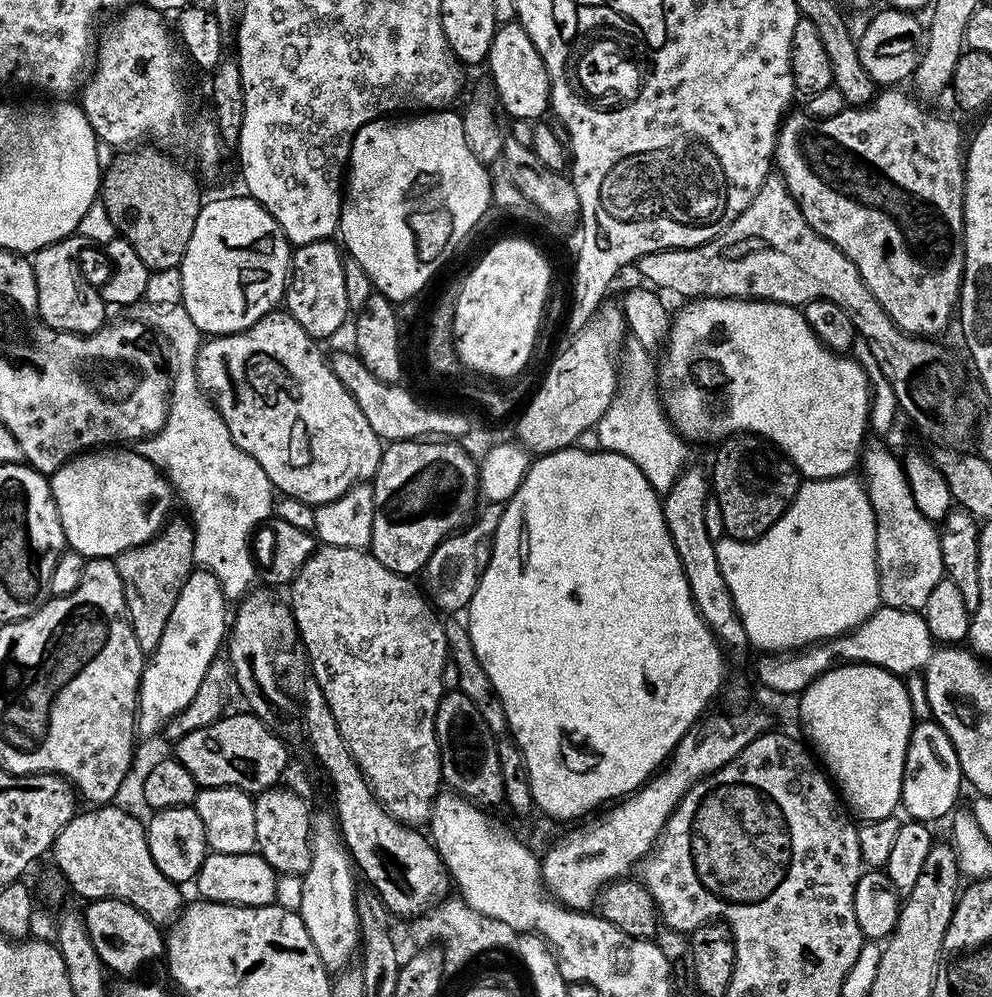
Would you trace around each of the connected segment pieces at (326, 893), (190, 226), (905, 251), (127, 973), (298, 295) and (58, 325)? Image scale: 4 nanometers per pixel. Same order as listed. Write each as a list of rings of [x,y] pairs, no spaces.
[[[317,811],[312,817],[312,862],[310,870],[304,872],[300,882],[298,911],[306,926],[306,934],[310,934],[314,942],[314,950],[318,950],[318,958],[322,958],[325,968],[332,974],[349,967],[361,947],[356,880],[358,876],[354,871],[352,856],[343,842],[333,815],[329,811]]]
[[[136,146],[131,150],[120,150],[113,155],[112,161],[102,172],[99,199],[103,201],[106,214],[110,216],[117,233],[123,240],[130,242],[130,246],[134,246],[134,250],[138,250],[138,258],[142,258],[142,262],[146,262],[149,270],[156,272],[179,268],[183,262],[183,255],[186,254],[186,248],[190,243],[190,236],[194,231],[194,224],[202,205],[199,184],[201,181],[183,163],[180,165],[176,158],[169,155],[167,151],[156,146],[140,147],[144,146]]]
[[[900,86],[885,87],[883,90],[875,93],[875,99],[872,100],[870,106],[848,106],[836,116],[817,118],[815,116],[809,116],[807,111],[804,110],[800,110],[800,112],[796,112],[797,110],[789,111],[781,123],[779,134],[776,136],[776,155],[774,157],[774,164],[782,173],[784,180],[788,184],[789,190],[791,190],[793,196],[795,196],[798,206],[802,210],[802,218],[806,218],[806,222],[810,222],[810,226],[815,232],[825,236],[832,244],[836,244],[838,250],[842,250],[842,254],[846,254],[846,258],[850,258],[850,262],[854,262],[854,266],[858,266],[858,274],[862,274],[862,282],[866,282],[870,294],[874,294],[874,298],[878,298],[882,310],[886,310],[886,314],[890,314],[890,318],[896,323],[897,328],[901,328],[902,331],[917,338],[936,338],[939,337],[939,332],[942,331],[951,320],[953,323],[954,317],[957,315],[960,302],[960,287],[964,281],[964,170],[966,167],[966,136],[964,140],[963,134],[960,133],[959,126],[956,125],[954,121],[947,120],[946,117],[939,116],[936,112],[927,112],[927,110],[919,104],[921,101],[917,99],[911,91],[908,93],[903,92],[904,90],[905,89]]]
[[[93,900],[87,905],[88,909],[83,909],[84,925],[90,934],[90,938],[94,942],[94,950],[98,950],[98,954],[102,958],[105,969],[109,973],[117,972],[118,975],[124,976],[120,978],[132,978],[136,971],[143,964],[148,964],[151,960],[156,960],[165,955],[166,952],[166,936],[163,931],[155,924],[150,922],[150,918],[146,914],[142,914],[133,904],[127,904],[125,900]]]
[[[331,239],[301,244],[291,253],[291,273],[287,283],[287,315],[293,316],[314,338],[332,336],[344,324],[350,305],[346,294],[344,256]]]
[[[73,234],[50,246],[39,248],[31,257],[36,283],[36,311],[39,319],[55,332],[75,332],[78,336],[89,336],[106,323],[106,305],[99,287],[95,283],[92,285],[80,269],[80,251],[84,247],[85,239]]]

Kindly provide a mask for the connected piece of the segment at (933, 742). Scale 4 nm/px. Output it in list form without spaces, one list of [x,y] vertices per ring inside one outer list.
[[[933,720],[917,721],[908,739],[901,807],[911,819],[933,823],[932,820],[947,817],[955,809],[961,786],[964,786],[961,763],[944,728]]]

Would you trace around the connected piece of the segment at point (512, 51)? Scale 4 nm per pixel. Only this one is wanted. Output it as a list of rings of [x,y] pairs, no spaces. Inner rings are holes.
[[[519,22],[501,24],[494,34],[494,42],[490,42],[490,54],[486,61],[486,69],[492,75],[491,87],[499,107],[509,112],[512,120],[539,121],[545,111],[549,111],[552,102],[550,90],[550,74],[546,70],[546,62],[542,62],[542,54],[530,42],[530,34]]]

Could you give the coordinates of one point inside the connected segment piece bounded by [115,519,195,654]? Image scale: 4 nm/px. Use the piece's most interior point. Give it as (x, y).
(153, 574)

